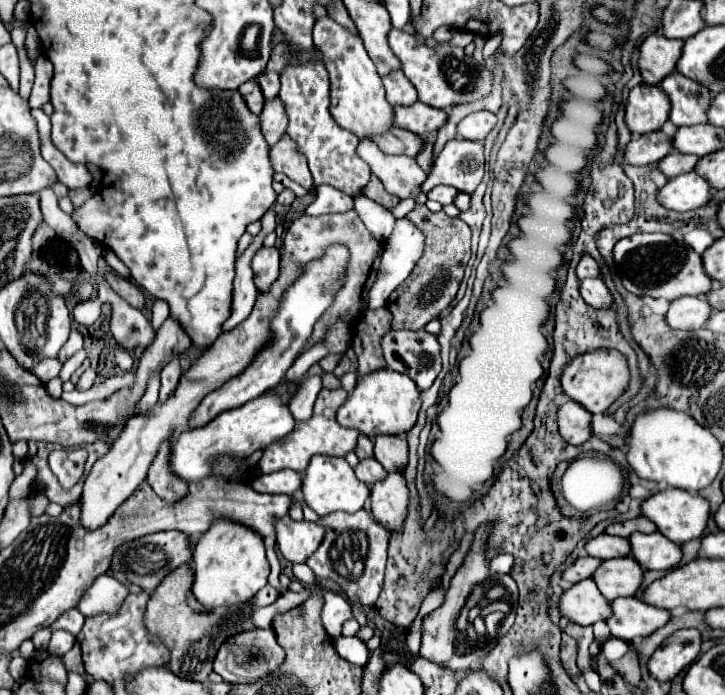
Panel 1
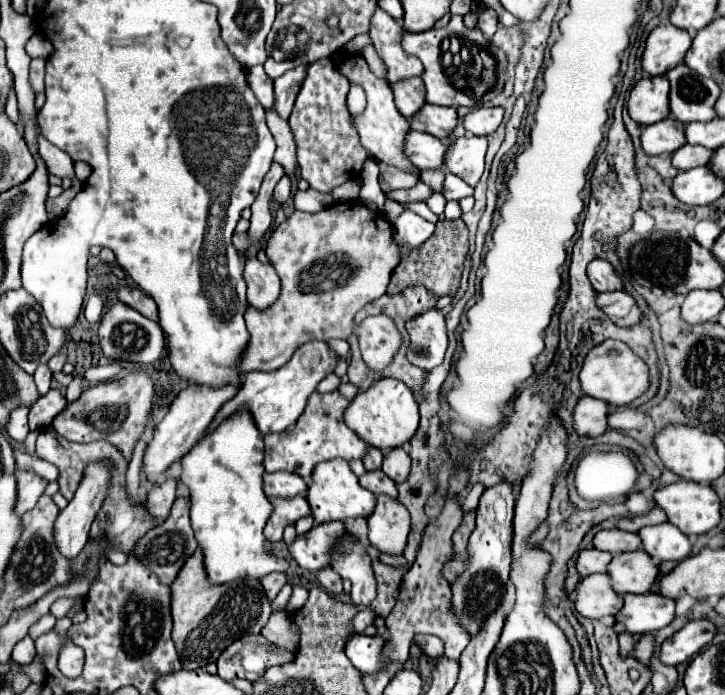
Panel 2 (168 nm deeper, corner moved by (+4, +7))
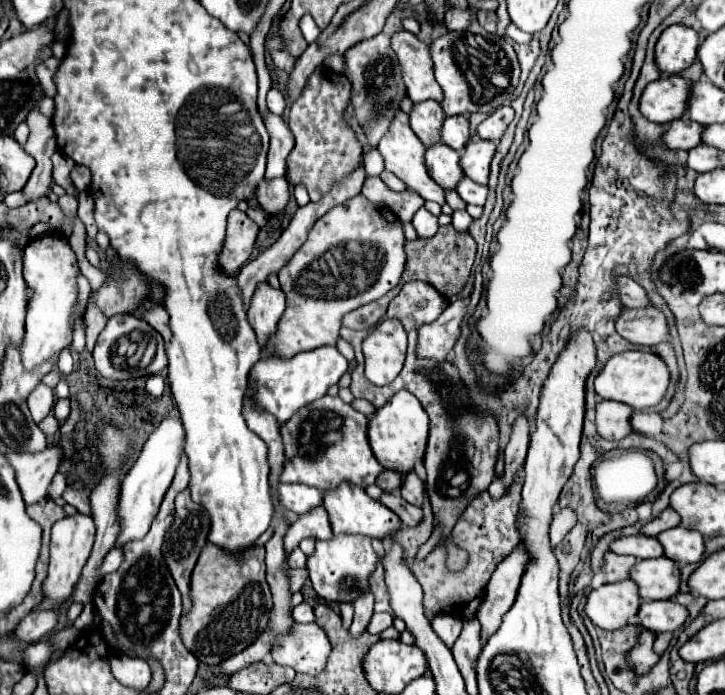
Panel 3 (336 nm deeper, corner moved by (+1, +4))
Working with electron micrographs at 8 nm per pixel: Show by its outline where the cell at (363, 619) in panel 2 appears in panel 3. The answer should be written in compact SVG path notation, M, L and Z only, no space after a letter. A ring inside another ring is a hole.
M374 613L370 623L368 623L368 633L372 635L378 635L382 633L386 627L392 625L392 615L390 613Z

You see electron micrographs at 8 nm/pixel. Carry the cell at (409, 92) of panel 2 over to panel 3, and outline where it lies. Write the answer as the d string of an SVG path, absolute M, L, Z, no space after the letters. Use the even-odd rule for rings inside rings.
M428 99L428 101L412 105L410 127L426 147L440 141L442 121L444 121L444 113L442 113L442 107L438 101Z

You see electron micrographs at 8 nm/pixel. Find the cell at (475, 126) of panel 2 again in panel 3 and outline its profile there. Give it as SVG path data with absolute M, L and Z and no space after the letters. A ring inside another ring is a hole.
M498 107L498 111L494 111L492 115L488 115L480 125L478 125L478 135L482 139L490 139L490 141L500 141L500 137L504 135L506 127L512 123L514 119L514 109L512 107Z

